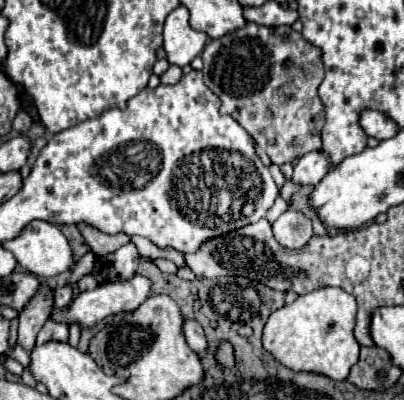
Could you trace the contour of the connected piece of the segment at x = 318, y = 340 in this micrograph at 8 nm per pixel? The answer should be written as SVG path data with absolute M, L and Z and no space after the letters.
M322 287L300 295L294 303L284 305L268 317L262 335L264 349L292 371L312 371L334 381L344 381L360 351L360 343L354 337L356 313L356 299L340 287Z

